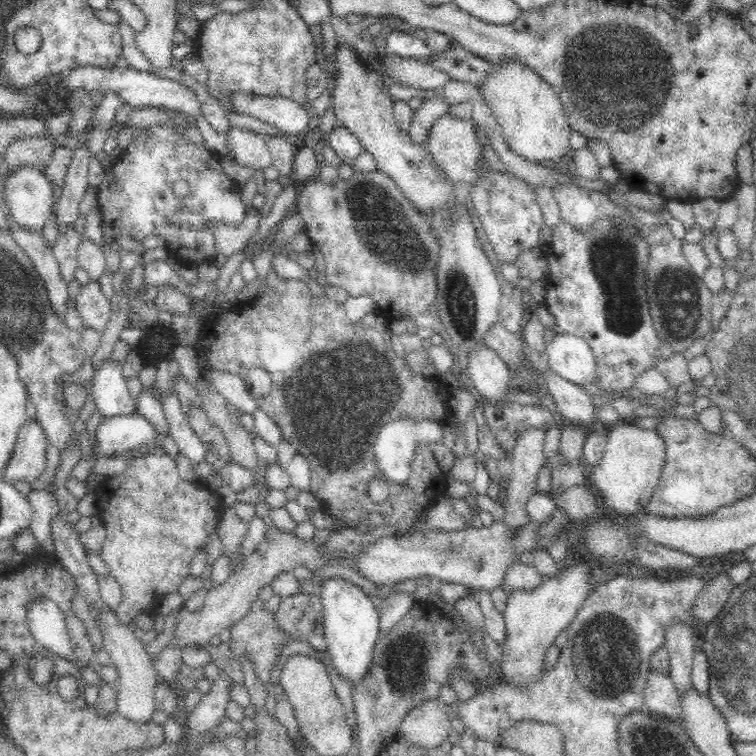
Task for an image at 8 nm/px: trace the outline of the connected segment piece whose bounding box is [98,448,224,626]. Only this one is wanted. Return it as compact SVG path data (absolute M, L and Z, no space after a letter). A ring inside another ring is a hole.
M163 448L153 454L133 461L132 465L112 480L104 480L104 488L98 497L98 509L104 529L105 541L100 556L111 570L111 577L122 591L122 601L114 613L120 624L127 626L138 614L155 612L162 596L177 592L184 579L190 576L190 561L199 548L216 534L216 528L224 509L213 489L203 483L190 483L179 476L176 462Z

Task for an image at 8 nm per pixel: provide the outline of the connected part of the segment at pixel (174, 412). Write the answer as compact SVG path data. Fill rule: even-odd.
M168 393L158 398L163 408L166 422L169 426L168 434L172 436L178 449L188 461L196 468L200 462L205 461L208 455L208 449L196 436L193 428L189 425L187 415L182 412L178 395Z

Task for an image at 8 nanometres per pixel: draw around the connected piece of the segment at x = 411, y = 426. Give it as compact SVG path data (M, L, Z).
M404 417L383 426L378 432L375 445L375 460L383 479L396 485L406 483L411 474L415 453L420 448L438 445L443 442L443 438L442 423L430 419Z

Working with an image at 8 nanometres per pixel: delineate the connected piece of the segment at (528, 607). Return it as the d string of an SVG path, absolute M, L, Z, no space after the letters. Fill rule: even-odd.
M584 563L560 569L552 578L543 576L542 582L534 590L516 590L508 596L502 614L505 621L507 639L500 646L503 650L503 664L499 667L500 680L527 685L531 683L550 663L556 637L568 628L576 612L593 594L590 585L591 572Z

